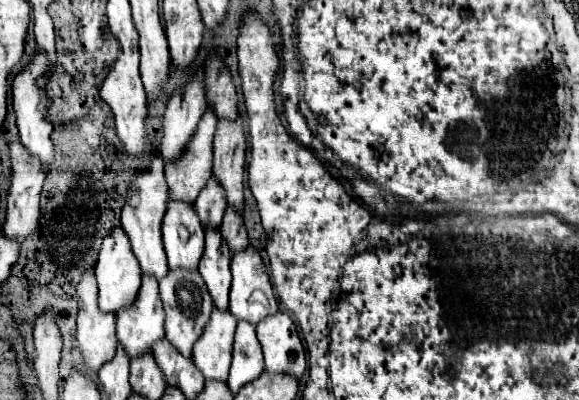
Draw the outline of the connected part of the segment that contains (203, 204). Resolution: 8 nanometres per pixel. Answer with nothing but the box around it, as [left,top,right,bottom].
[194,177,226,227]

